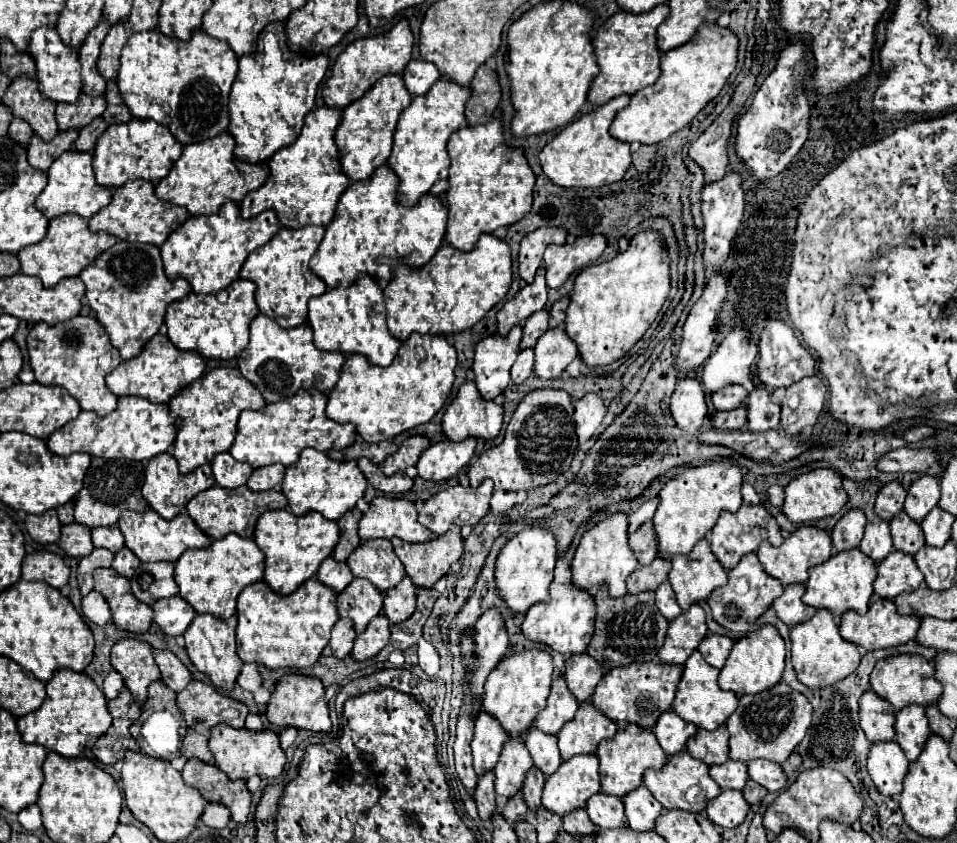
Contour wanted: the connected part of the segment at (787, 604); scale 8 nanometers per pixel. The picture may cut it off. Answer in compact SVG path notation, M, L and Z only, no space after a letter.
M790 585L784 589L782 597L778 597L778 601L774 601L774 605L772 605L778 619L784 621L788 627L804 623L804 621L812 619L816 613L816 609L802 603L804 591L806 591L804 585Z

